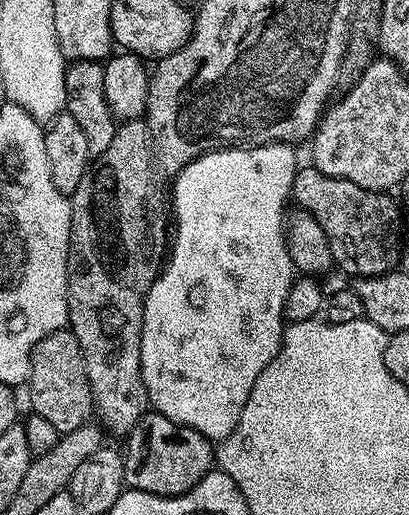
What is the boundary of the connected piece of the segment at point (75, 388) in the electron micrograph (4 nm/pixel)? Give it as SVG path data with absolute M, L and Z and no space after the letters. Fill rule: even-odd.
M70 329L54 331L37 341L37 345L31 350L30 387L30 410L45 417L45 421L49 421L53 429L61 433L72 431L92 418L91 386L85 373L83 350L81 345L77 345L77 337Z

